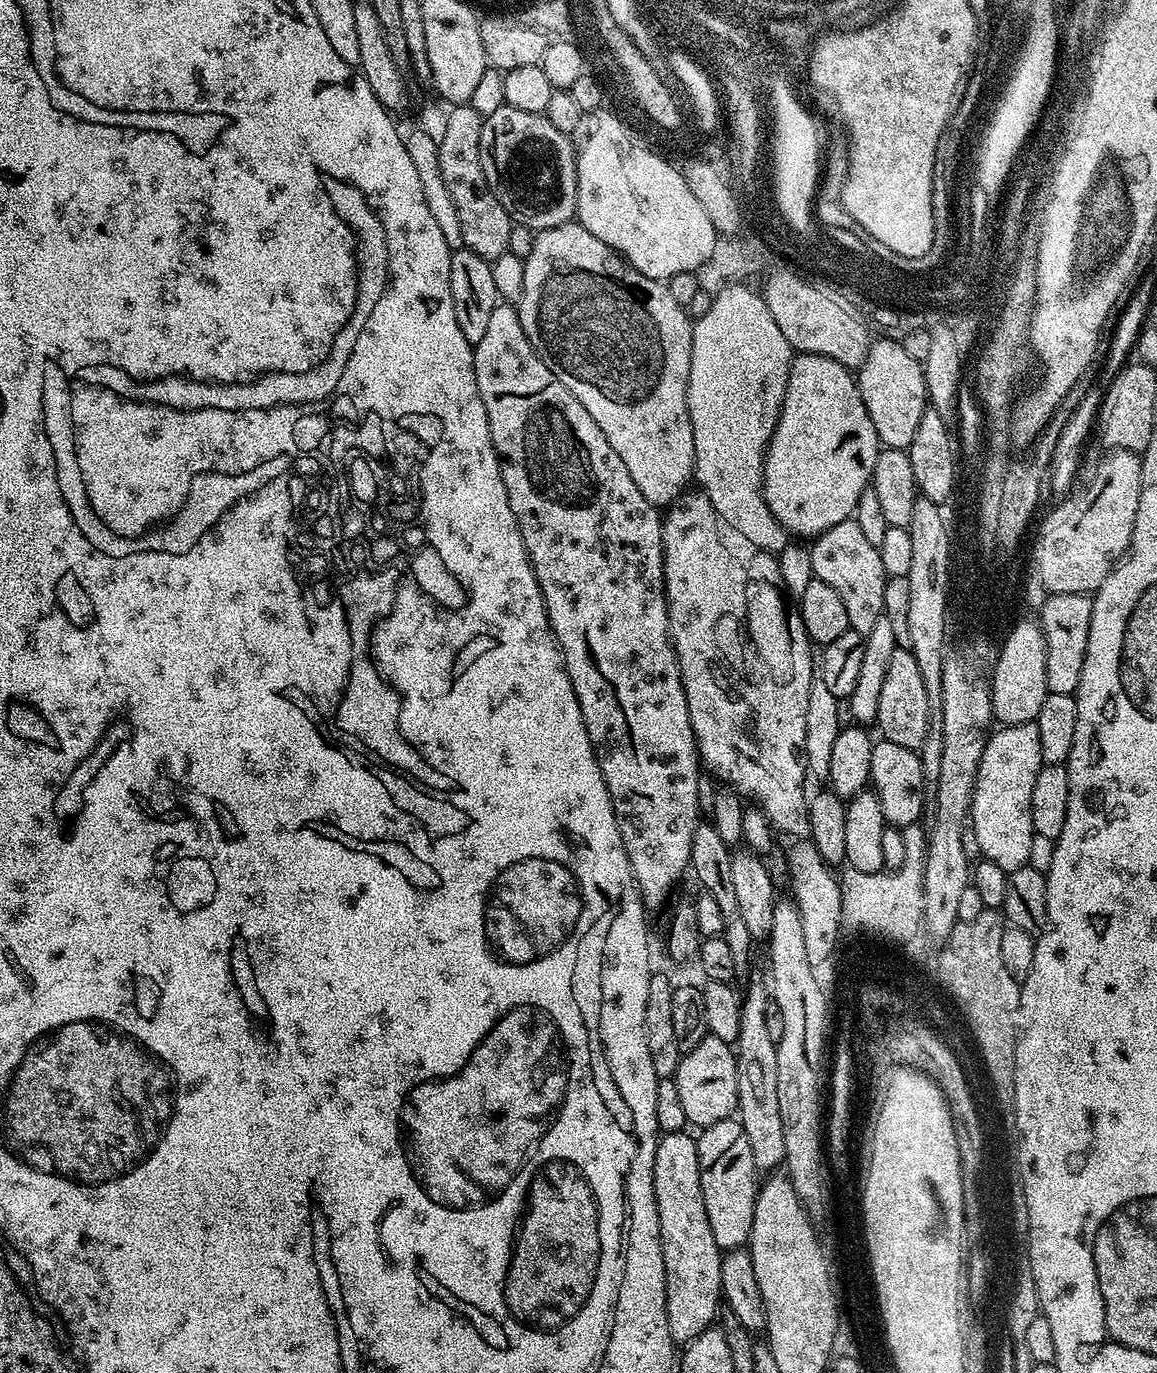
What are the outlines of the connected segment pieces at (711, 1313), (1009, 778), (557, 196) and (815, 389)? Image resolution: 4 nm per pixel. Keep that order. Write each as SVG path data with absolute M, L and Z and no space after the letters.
M687 1131L665 1132L657 1139L654 1150L654 1198L660 1223L662 1262L666 1270L666 1322L670 1322L670 1338L676 1346L689 1344L698 1338L698 1334L713 1327L722 1308L722 1249L718 1242L714 1242L714 1230L710 1230L710 1218L706 1218L706 1202L702 1202L696 1136L688 1135Z
M1034 722L997 727L984 741L982 762L978 762L978 778L972 795L970 836L976 839L976 848L981 852L979 855L994 862L1006 873L1025 867L1030 858L1030 842L1034 835L1030 822L1030 793L1044 763L1042 746L1038 742L1038 726Z
M504 103L494 114L484 117L482 126L482 170L486 170L486 182L490 190L498 198L498 202L510 214L513 222L539 230L541 228L553 228L569 223L576 215L576 149L572 147L572 137L569 133L558 130L548 117L538 112L527 112L526 110L514 110L514 106Z
M809 352L797 355L788 375L784 405L776 429L764 452L766 506L770 506L774 518L778 518L780 525L793 537L821 536L830 530L830 526L838 526L838 522L855 513L862 490L869 487L881 447L874 422L870 422L870 414L866 414L855 375L844 365L834 362L834 358Z

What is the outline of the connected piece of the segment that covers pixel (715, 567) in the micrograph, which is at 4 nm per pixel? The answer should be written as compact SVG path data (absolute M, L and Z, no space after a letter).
M699 490L685 491L674 503L668 505L662 516L662 546L664 547L664 597L668 603L668 639L672 642L672 651L676 653L676 665L680 671L680 685L686 698L686 706L690 714L690 726L696 739L696 750L705 773L717 776L721 785L739 794L745 801L766 814L769 824L777 833L785 832L791 838L808 836L808 802L803 800L803 778L805 769L804 743L806 742L806 710L808 695L814 681L813 645L802 626L799 611L792 610L788 616L788 604L784 601L780 579L780 561L771 552L763 552L754 542L749 542L739 530L734 530L726 518L722 518L710 506L710 498L706 498Z

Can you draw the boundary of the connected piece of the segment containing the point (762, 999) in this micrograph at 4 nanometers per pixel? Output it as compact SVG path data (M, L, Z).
M752 984L742 992L738 1038L734 1045L738 1070L738 1119L750 1141L754 1166L764 1174L779 1169L776 1167L781 1167L786 1158L786 1134L782 1131L782 1109L778 1107L778 1054L776 1041L770 1038L766 1024L769 1001L770 992L765 985L763 988L760 984Z

